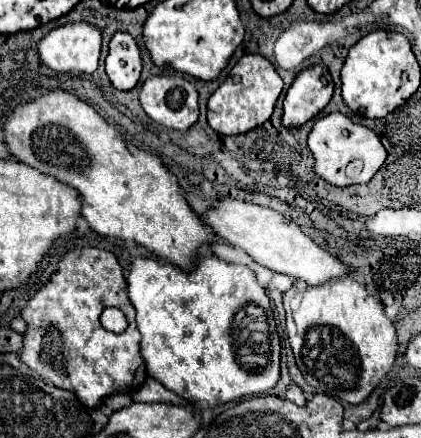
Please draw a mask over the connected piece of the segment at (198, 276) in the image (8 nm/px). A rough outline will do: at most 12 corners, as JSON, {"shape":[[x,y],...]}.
{"shape":[[137,257],[147,373],[209,409],[279,379],[249,267]]}

